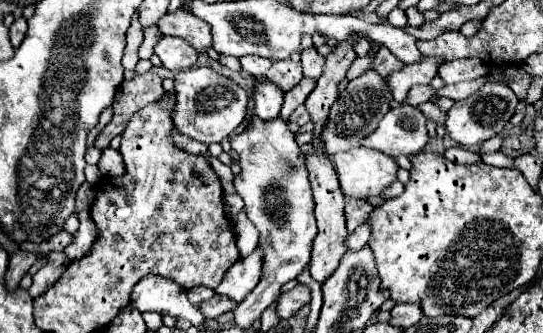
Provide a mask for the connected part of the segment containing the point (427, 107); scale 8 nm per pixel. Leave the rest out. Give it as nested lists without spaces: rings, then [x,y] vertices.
[[[422,103],[422,105],[418,105],[418,109],[424,113],[424,117],[426,119],[434,119],[434,121],[438,121],[438,125],[444,125],[444,117],[446,117],[446,113],[442,113],[434,103]]]

